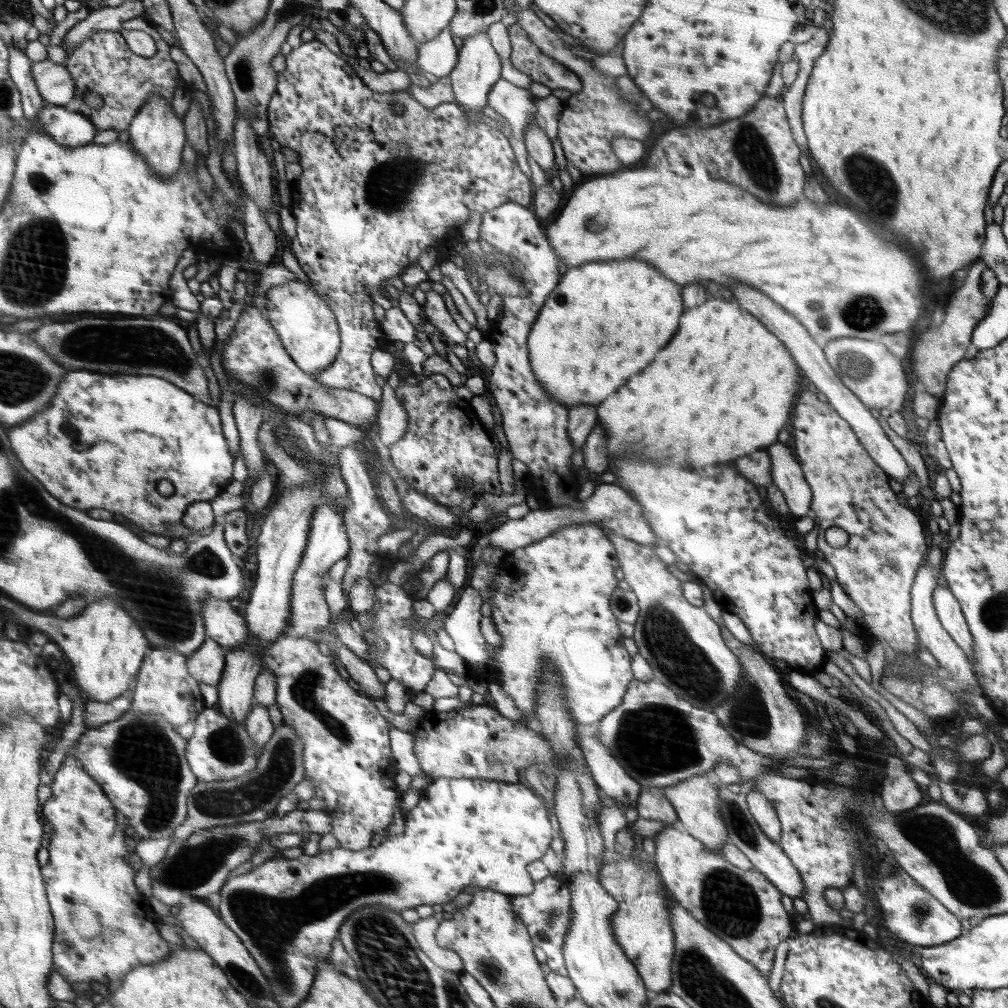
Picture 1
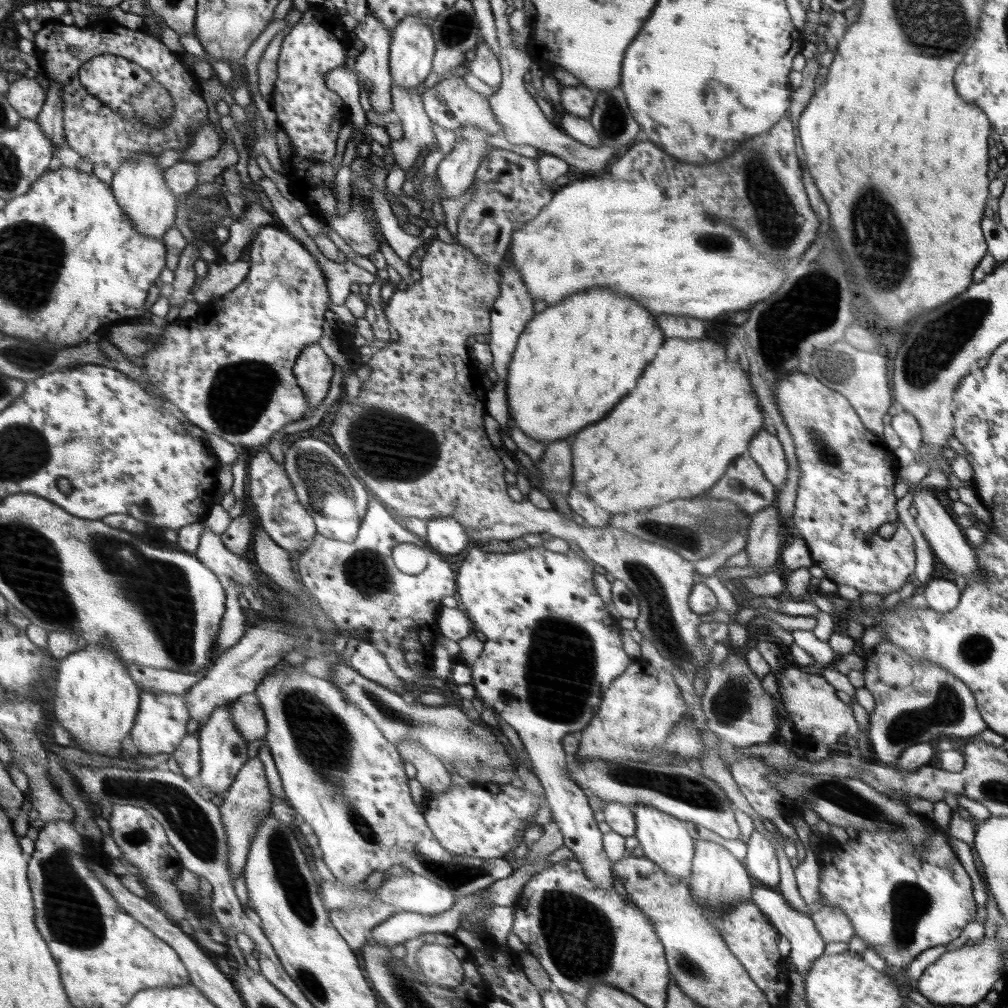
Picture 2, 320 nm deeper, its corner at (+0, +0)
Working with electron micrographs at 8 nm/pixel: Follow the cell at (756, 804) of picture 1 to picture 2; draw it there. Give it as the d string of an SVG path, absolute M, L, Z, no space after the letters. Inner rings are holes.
M753 830L747 843L745 865L751 871L752 878L756 878L766 887L776 888L779 884L779 860L776 849L764 835Z

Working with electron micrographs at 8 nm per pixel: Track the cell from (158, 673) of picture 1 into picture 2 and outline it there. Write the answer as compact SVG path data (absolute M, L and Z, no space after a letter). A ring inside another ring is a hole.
M144 691L139 698L139 714L135 718L135 726L131 734L134 746L138 748L138 752L142 756L160 753L171 754L177 749L180 741L187 736L186 724L191 718L187 694L156 694L156 692Z

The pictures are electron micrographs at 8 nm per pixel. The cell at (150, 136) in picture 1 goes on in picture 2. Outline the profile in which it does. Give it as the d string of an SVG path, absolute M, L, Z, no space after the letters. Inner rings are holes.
M154 155L129 158L120 165L119 171L113 175L112 189L116 199L127 212L128 219L136 224L143 234L160 238L167 230L174 227L174 216L176 216L177 200L174 200L174 191L166 183L166 173L158 165Z

